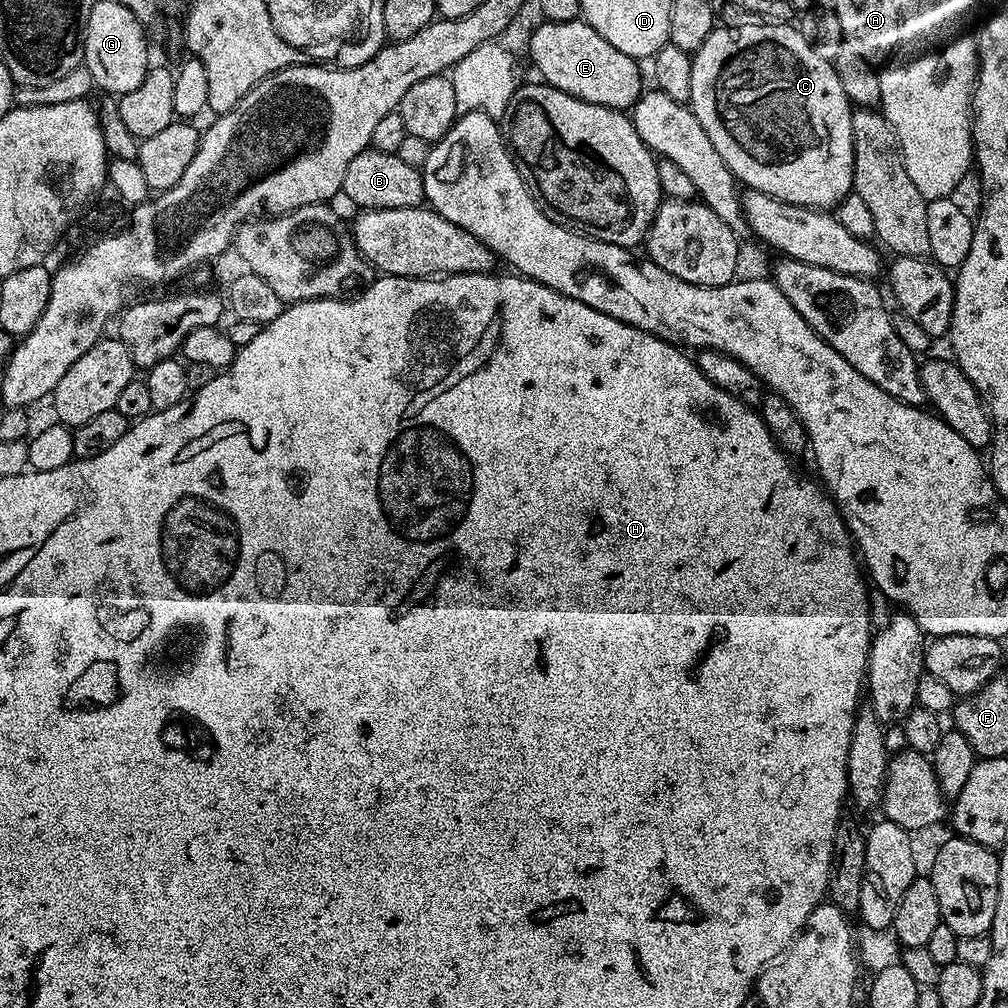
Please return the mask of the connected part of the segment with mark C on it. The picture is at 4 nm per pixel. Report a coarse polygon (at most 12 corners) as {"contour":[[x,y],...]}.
{"contour":[[788,22],[713,28],[690,107],[745,189],[835,209],[854,105]]}

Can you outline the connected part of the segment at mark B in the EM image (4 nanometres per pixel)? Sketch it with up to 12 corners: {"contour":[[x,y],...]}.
{"contour":[[363,148],[342,196],[360,210],[425,203],[419,167]]}

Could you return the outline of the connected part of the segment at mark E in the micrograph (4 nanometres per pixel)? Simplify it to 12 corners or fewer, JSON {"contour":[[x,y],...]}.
{"contour":[[582,18],[540,22],[528,56],[543,83],[628,110],[637,57]]}

